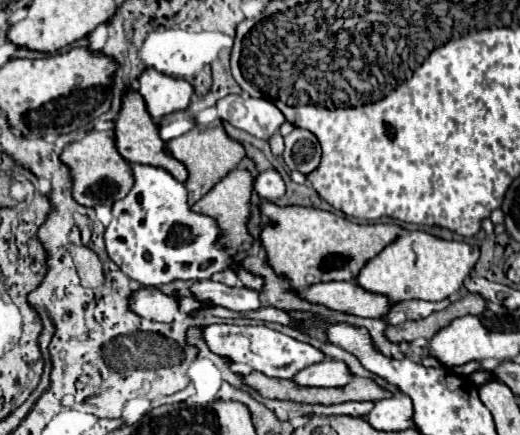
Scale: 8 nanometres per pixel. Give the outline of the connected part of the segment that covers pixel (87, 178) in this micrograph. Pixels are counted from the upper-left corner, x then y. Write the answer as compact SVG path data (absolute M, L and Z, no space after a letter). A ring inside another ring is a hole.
M111 130L107 132L87 132L83 140L77 140L69 144L61 152L61 162L71 170L73 176L73 198L81 206L97 206L97 204L113 204L115 200L121 200L129 194L133 186L131 176L131 164L117 152L115 148L115 136Z

